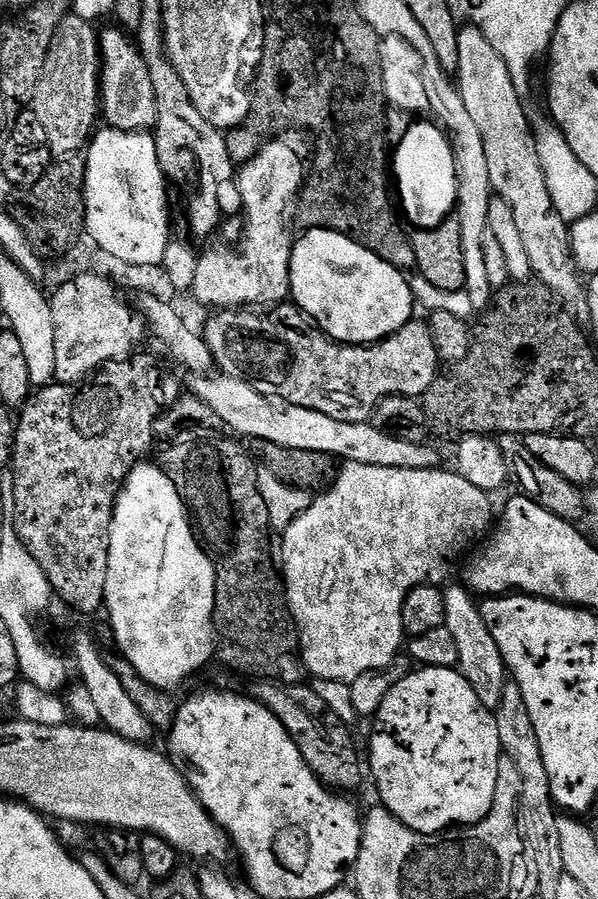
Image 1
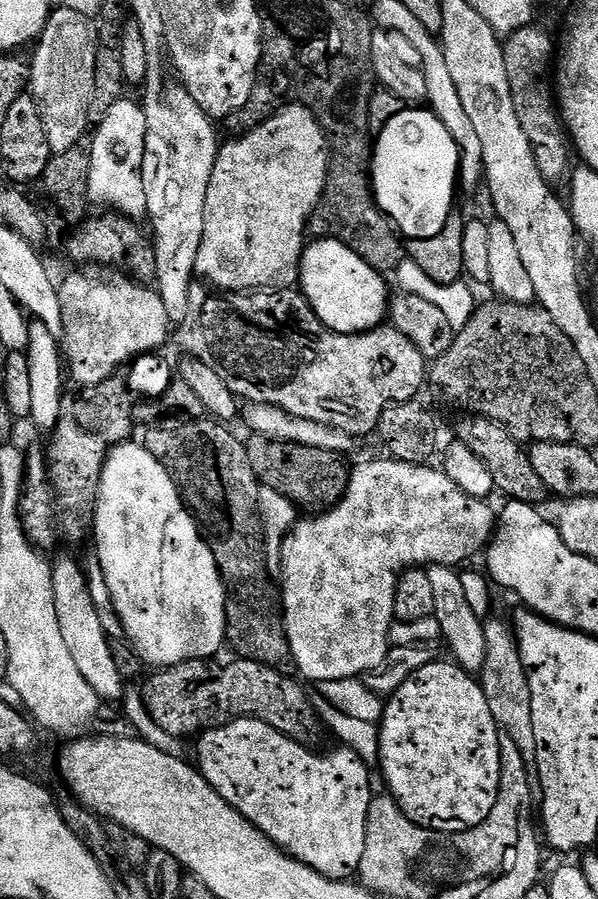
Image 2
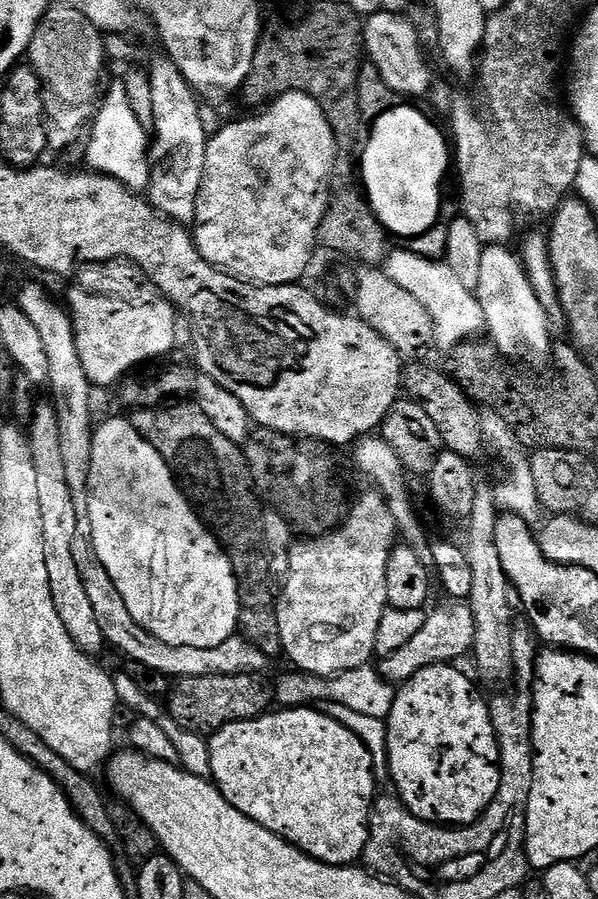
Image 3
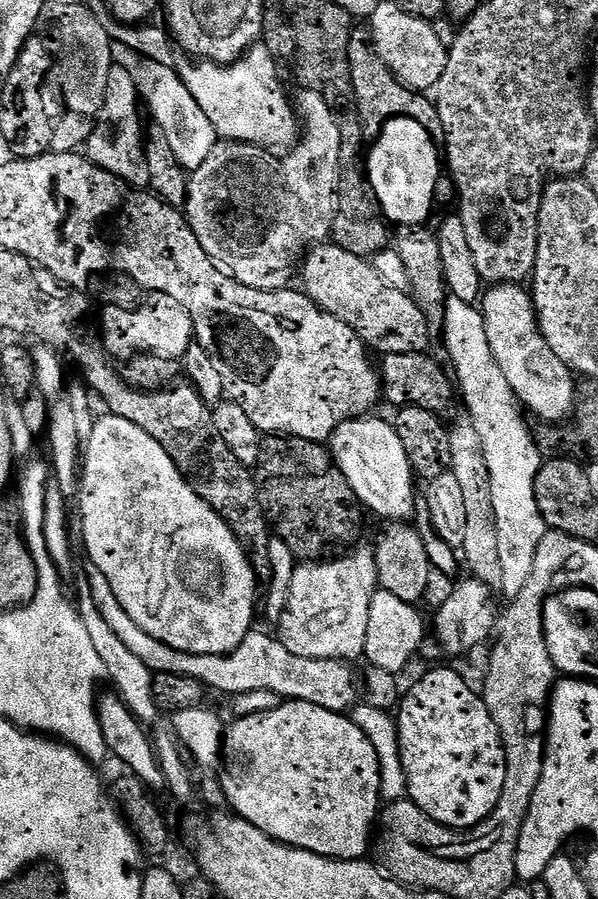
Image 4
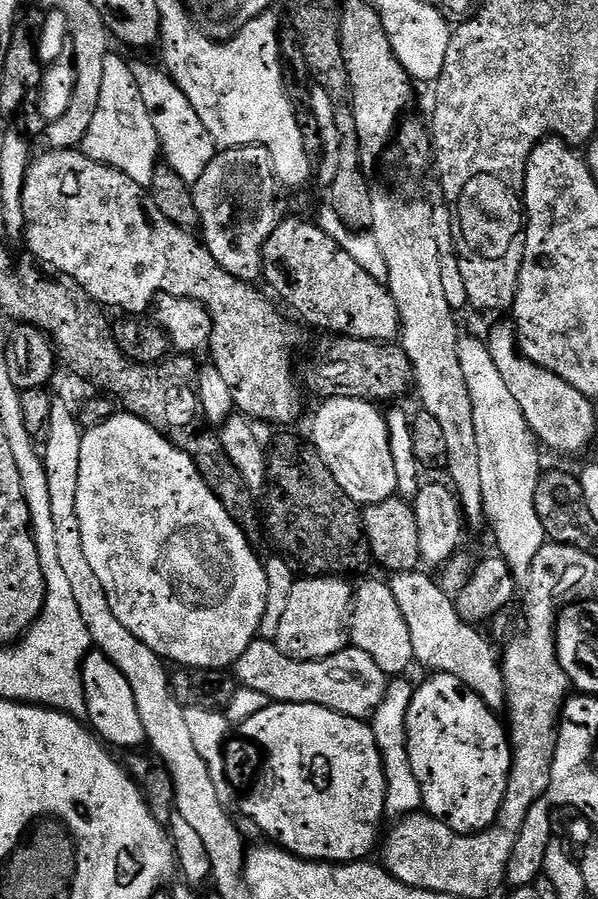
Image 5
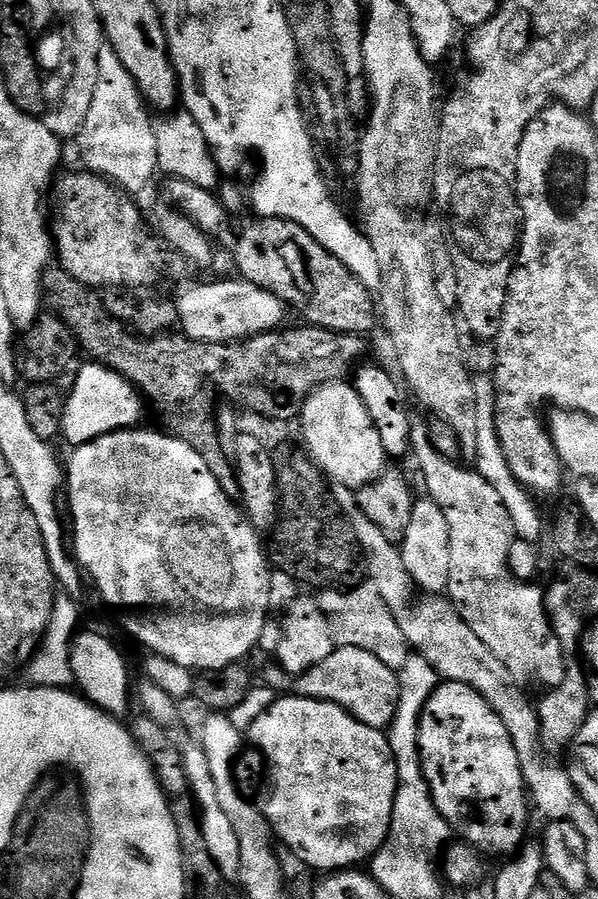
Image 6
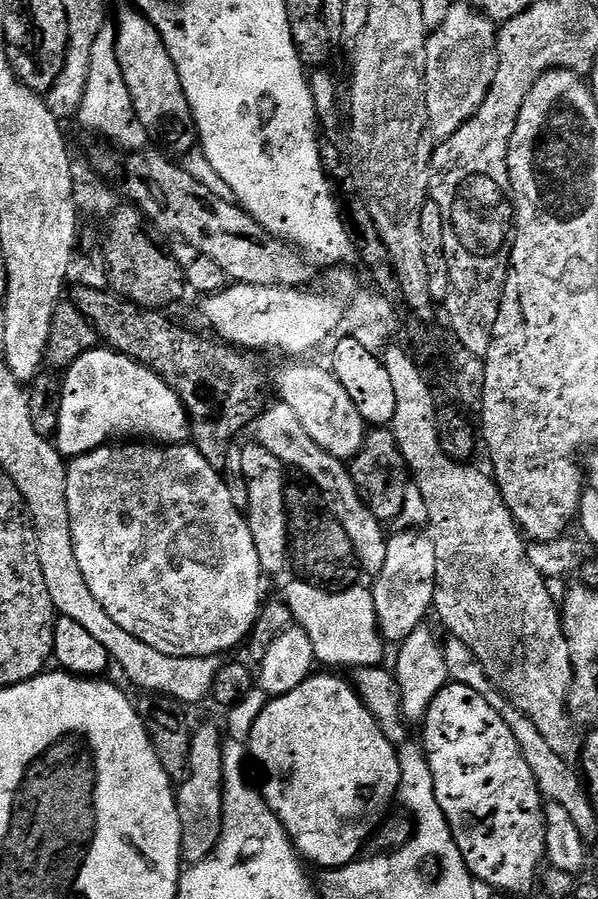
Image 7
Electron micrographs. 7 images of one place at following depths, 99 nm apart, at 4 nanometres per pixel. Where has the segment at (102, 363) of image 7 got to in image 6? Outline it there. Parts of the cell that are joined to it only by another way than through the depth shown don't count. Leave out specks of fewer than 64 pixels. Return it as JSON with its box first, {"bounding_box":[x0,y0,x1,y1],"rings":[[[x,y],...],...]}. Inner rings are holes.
{"bounding_box":[62,362,146,446],"rings":[[[88,362],[85,365],[72,384],[72,393],[67,393],[62,418],[63,439],[68,439],[72,446],[97,440],[111,432],[120,432],[123,428],[137,427],[144,408],[146,412],[146,404],[140,393],[130,381],[122,378],[122,374],[104,364]]]}

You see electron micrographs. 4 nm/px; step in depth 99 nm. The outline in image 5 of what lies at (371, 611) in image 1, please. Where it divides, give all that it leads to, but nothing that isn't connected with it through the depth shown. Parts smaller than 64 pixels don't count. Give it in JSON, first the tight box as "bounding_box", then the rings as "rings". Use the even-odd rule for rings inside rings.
{"bounding_box":[274,576,354,660],"rings":[[[313,576],[295,581],[274,639],[282,654],[295,660],[321,660],[349,647],[354,588],[348,583],[339,576]]]}

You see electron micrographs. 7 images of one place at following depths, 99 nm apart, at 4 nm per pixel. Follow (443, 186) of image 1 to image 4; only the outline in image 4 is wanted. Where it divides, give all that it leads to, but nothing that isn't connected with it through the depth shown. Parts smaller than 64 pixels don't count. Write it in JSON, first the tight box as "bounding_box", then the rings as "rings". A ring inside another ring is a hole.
{"bounding_box":[368,116,442,226],"rings":[[[400,116],[388,121],[371,144],[372,153],[368,156],[370,192],[385,220],[393,225],[404,224],[400,226],[427,225],[424,223],[432,216],[432,203],[440,184],[440,168],[442,172],[442,152],[437,141],[422,130],[418,122]]]}

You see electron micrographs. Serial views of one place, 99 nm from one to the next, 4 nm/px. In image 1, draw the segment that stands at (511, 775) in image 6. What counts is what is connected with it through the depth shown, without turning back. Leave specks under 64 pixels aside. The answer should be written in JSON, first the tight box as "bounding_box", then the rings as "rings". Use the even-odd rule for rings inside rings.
{"bounding_box":[366,667,502,836],"rings":[[[417,667],[406,678],[402,678],[402,682],[398,682],[398,686],[394,686],[394,690],[390,690],[390,694],[386,694],[386,702],[382,702],[382,706],[376,712],[371,724],[372,741],[368,744],[366,760],[368,764],[372,763],[372,780],[376,783],[377,794],[380,795],[379,803],[388,808],[394,818],[398,818],[406,826],[410,826],[410,830],[434,836],[455,829],[457,826],[477,824],[478,821],[486,818],[486,814],[490,814],[494,802],[494,786],[498,786],[498,762],[502,755],[498,722],[493,709],[478,700],[470,682],[459,670],[456,668]]]}

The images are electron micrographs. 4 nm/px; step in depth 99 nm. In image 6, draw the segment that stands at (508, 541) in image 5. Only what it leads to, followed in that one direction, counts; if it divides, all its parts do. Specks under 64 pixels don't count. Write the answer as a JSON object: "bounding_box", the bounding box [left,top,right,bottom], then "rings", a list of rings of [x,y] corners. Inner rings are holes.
{"bounding_box":[474,375,546,542],"rings":[[[477,375],[475,381],[474,394],[478,402],[478,450],[474,461],[475,471],[479,472],[482,478],[486,478],[486,482],[490,482],[490,486],[494,486],[494,490],[498,490],[498,494],[502,494],[502,502],[510,514],[517,537],[529,542],[536,542],[540,531],[543,528],[545,531],[546,524],[545,521],[544,524],[540,521],[540,512],[536,509],[537,501],[532,493],[516,480],[508,465],[507,454],[503,452],[503,442],[497,428],[497,396],[493,377]]]}

